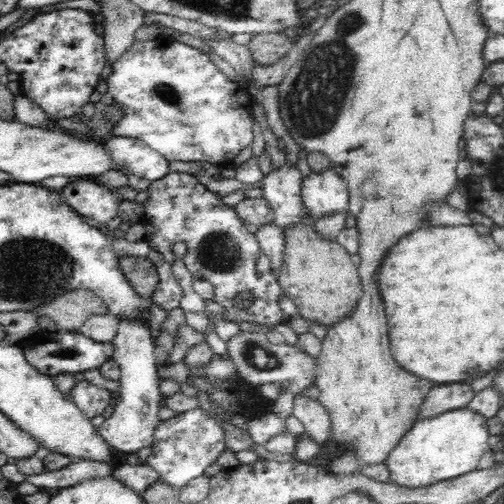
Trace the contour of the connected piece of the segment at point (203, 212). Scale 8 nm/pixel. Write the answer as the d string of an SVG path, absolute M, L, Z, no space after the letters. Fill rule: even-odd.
M172 171L151 183L147 191L140 223L146 229L144 240L151 250L159 252L164 260L171 263L177 260L172 246L176 242L184 242L187 246L182 256L184 264L193 278L213 284L213 300L225 308L223 317L260 325L285 323L286 315L278 303L278 298L284 297L283 288L271 271L261 276L256 273L255 264L261 248L255 234L250 233L238 217L234 206L224 204L220 194L210 192L201 178L186 172ZM242 292L251 292L250 308L239 308L234 303L236 294Z

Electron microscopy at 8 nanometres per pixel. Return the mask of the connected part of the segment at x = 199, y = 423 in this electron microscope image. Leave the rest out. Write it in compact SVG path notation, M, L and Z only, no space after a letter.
M200 407L176 413L172 418L161 421L153 434L151 455L145 462L158 472L160 481L174 489L182 489L193 478L204 475L204 470L212 462L217 462L218 456L226 448L224 428L217 422L216 417Z

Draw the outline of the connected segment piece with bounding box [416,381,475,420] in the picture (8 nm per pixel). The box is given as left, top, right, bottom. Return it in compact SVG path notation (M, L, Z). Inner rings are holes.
M470 381L442 383L440 386L434 386L426 394L416 420L432 418L449 410L464 408L474 395Z

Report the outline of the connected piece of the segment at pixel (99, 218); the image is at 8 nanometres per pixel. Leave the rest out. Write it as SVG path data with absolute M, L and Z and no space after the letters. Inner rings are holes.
M92 178L71 180L59 194L80 216L96 222L109 225L120 215L118 198Z

